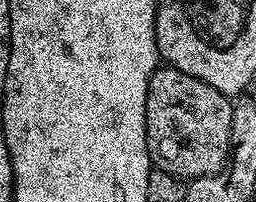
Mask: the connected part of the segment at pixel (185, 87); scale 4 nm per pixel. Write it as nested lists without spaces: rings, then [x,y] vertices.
[[[165,64],[154,70],[147,84],[145,100],[145,135],[147,148],[154,159],[157,158],[162,167],[185,180],[206,178],[208,174],[220,174],[231,154],[229,136],[231,134],[231,116],[233,102],[230,95],[220,94],[211,84],[203,84],[195,76],[187,76],[187,72],[174,70]]]

